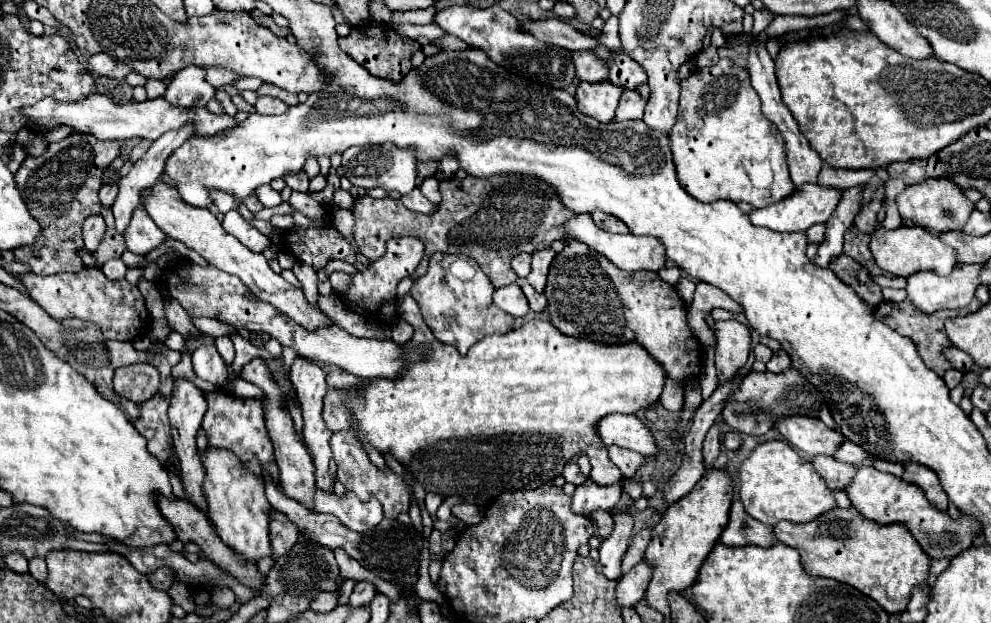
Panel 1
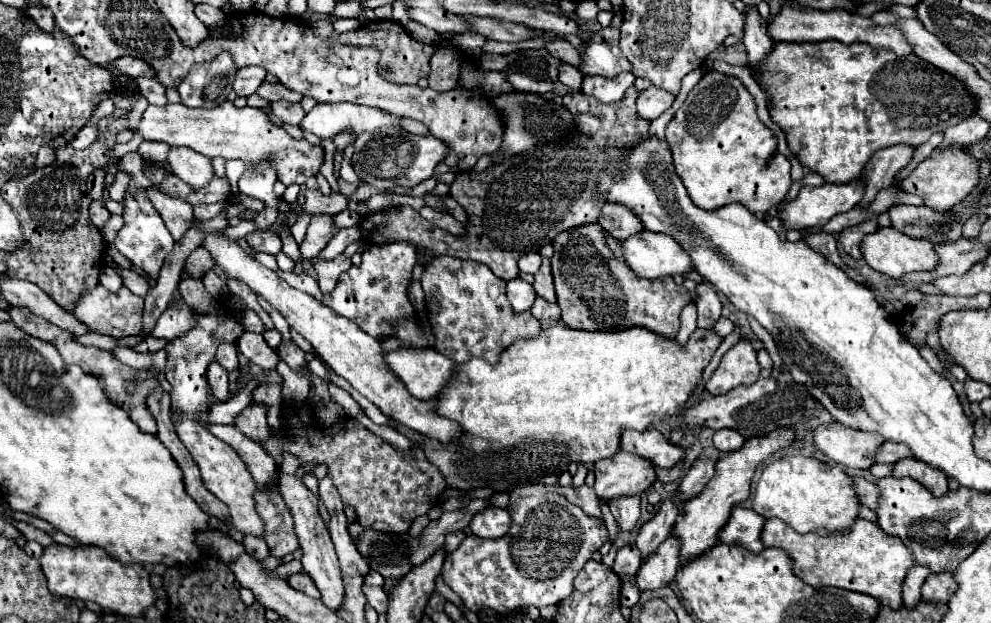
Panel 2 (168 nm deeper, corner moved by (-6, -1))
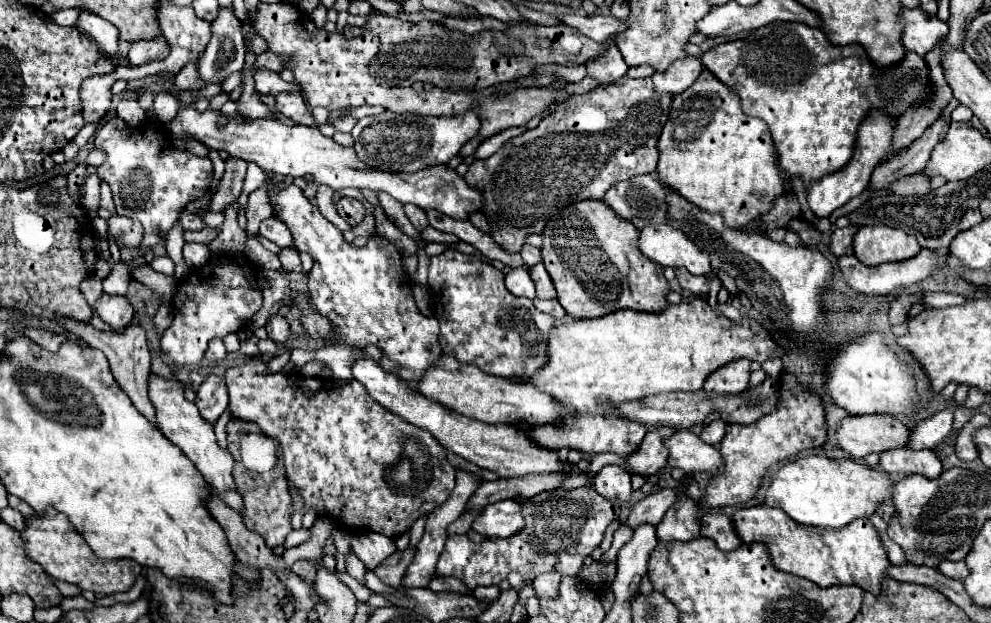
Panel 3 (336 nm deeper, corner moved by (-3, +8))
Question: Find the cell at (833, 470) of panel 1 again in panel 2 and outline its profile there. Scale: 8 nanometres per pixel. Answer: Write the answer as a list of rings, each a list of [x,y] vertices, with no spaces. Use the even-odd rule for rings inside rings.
[[[852,477],[852,485],[854,485],[854,491],[858,493],[860,503],[868,505],[874,511],[876,509],[876,501],[878,501],[878,489],[876,489],[876,485],[866,481],[864,477]]]

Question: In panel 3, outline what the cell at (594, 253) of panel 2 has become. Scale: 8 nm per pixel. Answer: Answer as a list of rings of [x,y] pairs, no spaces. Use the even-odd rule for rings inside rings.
[[[579,200],[569,208],[563,208],[543,230],[543,264],[557,288],[557,300],[573,318],[599,318],[607,316],[621,308],[641,310],[641,312],[657,312],[667,306],[665,296],[671,292],[669,284],[663,276],[663,266],[653,264],[647,256],[641,256],[637,248],[639,230],[633,228],[627,220],[621,220],[605,202],[601,200]]]

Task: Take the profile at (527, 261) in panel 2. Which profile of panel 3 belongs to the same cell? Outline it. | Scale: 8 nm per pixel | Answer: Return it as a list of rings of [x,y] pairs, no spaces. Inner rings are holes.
[[[527,244],[521,248],[521,256],[523,256],[527,266],[535,266],[535,264],[541,262],[541,250],[533,248],[533,246],[527,246]]]

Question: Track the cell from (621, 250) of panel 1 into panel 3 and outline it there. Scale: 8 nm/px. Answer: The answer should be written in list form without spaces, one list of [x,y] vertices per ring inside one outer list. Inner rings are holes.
[[[651,224],[651,226],[643,228],[641,238],[639,238],[639,248],[649,260],[653,260],[661,266],[677,266],[677,268],[683,266],[695,276],[707,276],[711,272],[709,256],[705,252],[701,252],[681,230],[675,230],[671,224]]]

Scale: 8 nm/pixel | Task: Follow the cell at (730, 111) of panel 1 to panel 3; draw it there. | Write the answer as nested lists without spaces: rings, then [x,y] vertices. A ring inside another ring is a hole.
[[[703,70],[695,84],[673,98],[669,120],[659,138],[659,180],[693,202],[697,208],[723,216],[725,226],[745,228],[757,216],[767,214],[783,190],[783,172],[777,166],[771,132],[763,120],[743,114],[737,94],[721,84],[709,70]]]

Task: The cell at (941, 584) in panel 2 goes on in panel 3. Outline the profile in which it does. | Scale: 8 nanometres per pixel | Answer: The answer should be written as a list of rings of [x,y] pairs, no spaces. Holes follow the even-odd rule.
[[[963,560],[961,562],[945,562],[939,566],[939,570],[949,578],[959,578],[959,580],[965,580],[965,576],[969,576],[969,568]]]

